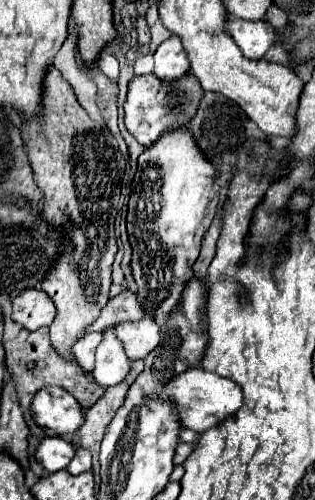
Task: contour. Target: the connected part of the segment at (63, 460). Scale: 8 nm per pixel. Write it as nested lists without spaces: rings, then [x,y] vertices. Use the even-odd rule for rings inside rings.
[[[45,437],[39,443],[35,457],[49,473],[61,471],[67,469],[75,457],[75,445],[63,437]]]

